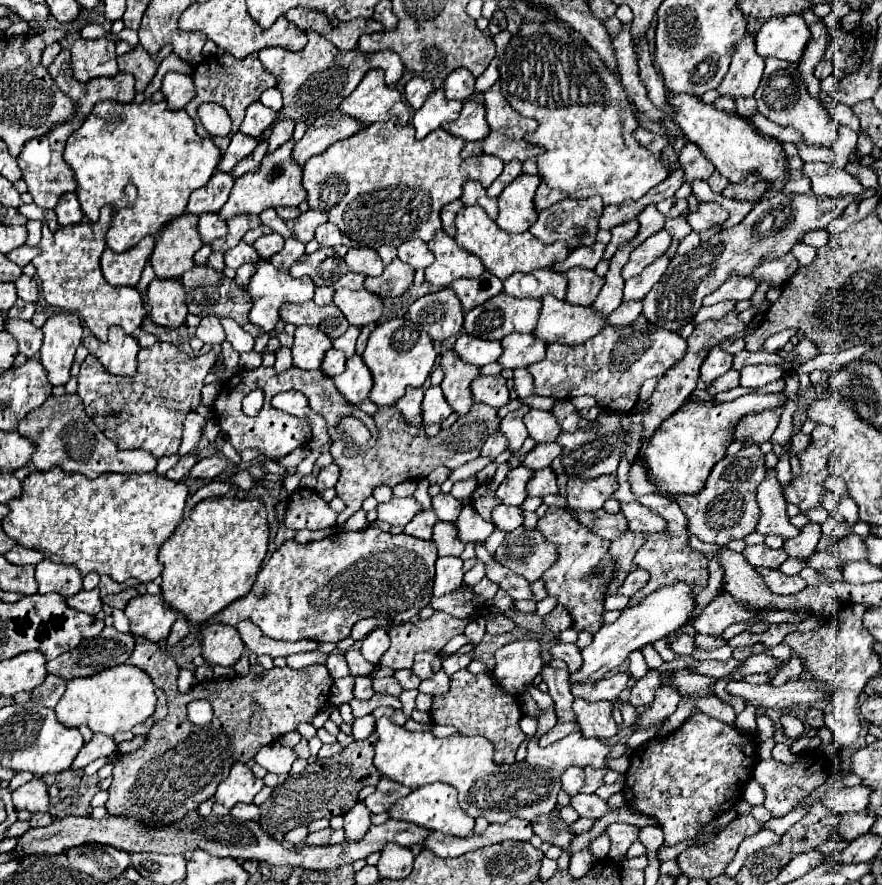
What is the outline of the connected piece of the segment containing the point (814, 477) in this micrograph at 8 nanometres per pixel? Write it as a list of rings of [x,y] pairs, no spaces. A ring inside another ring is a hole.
[[[812,444],[802,454],[798,454],[798,458],[802,464],[800,478],[794,478],[790,482],[790,486],[784,492],[784,498],[796,504],[802,512],[808,512],[818,508],[822,496],[828,492],[824,488],[824,482],[830,476],[828,458],[814,458]],[[814,462],[820,462],[820,464],[814,464]]]

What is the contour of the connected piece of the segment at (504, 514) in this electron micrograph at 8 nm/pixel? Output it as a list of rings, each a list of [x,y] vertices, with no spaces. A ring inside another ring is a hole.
[[[498,504],[494,510],[492,510],[492,522],[498,530],[504,530],[504,532],[512,532],[516,528],[522,526],[522,508],[508,508],[504,504]]]

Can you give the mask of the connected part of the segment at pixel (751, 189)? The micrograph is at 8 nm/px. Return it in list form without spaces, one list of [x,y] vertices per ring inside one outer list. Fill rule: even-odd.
[[[730,184],[722,196],[734,198],[734,200],[748,200],[748,202],[758,202],[762,194],[766,192],[768,184]]]

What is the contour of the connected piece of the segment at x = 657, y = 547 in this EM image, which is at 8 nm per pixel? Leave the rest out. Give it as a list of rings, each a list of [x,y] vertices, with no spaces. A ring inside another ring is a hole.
[[[622,456],[622,460],[620,460],[616,471],[619,487],[611,498],[619,503],[632,501],[642,502],[644,506],[652,508],[656,514],[660,514],[660,516],[666,520],[666,530],[664,530],[664,532],[658,532],[658,534],[650,534],[650,532],[642,534],[642,536],[646,538],[646,542],[644,542],[642,548],[636,552],[634,564],[636,564],[638,568],[644,568],[644,570],[650,572],[650,582],[648,582],[640,592],[636,592],[636,594],[630,598],[628,608],[630,608],[630,606],[638,606],[640,600],[644,600],[648,594],[652,594],[652,592],[656,592],[656,590],[660,590],[660,588],[664,588],[664,586],[672,586],[672,584],[680,584],[680,582],[684,582],[684,584],[688,584],[688,586],[692,588],[692,596],[698,596],[698,594],[708,586],[710,572],[708,572],[708,562],[706,562],[706,558],[690,548],[690,542],[688,542],[688,518],[686,518],[686,514],[678,508],[678,504],[676,504],[674,500],[664,498],[664,496],[660,496],[660,494],[646,494],[646,496],[642,496],[642,498],[634,495],[628,482],[629,469],[630,462],[626,460],[626,456]]]

